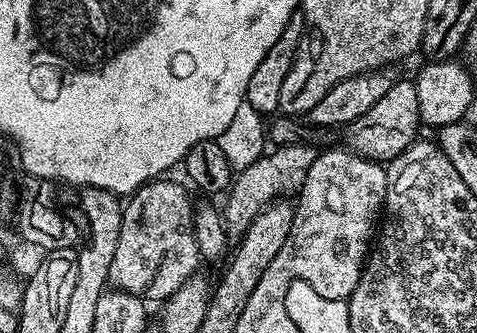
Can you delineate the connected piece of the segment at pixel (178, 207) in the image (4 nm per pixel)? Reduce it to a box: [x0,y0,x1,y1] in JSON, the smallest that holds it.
[109,179,200,303]

